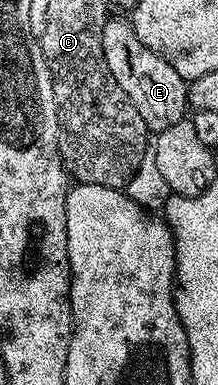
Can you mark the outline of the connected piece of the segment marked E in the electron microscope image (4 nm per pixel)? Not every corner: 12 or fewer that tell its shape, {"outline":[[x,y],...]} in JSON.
{"outline":[[109,17],[102,52],[149,131],[185,121],[188,82]]}

